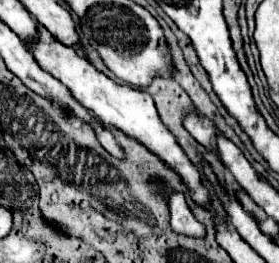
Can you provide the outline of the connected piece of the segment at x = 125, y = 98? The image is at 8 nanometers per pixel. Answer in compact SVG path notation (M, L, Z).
M44 26L38 28L40 38L38 42L32 42L28 46L28 50L34 54L34 58L38 60L38 64L52 74L56 80L60 80L78 102L82 102L88 110L92 110L102 124L106 126L114 126L118 130L122 130L126 136L138 140L138 144L146 146L152 154L156 154L168 168L172 168L180 180L186 184L186 188L190 190L192 200L198 206L210 206L212 202L212 194L210 190L202 184L202 174L200 170L188 160L188 156L184 154L184 150L180 148L180 144L176 142L174 134L162 124L154 100L146 90L134 88L134 86L124 86L124 84L116 84L114 80L110 80L106 74L98 72L90 62L86 62L84 56L80 56L74 48L60 44L54 36L50 36L48 30L44 30Z

